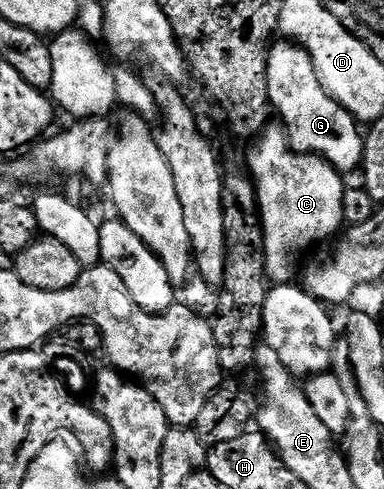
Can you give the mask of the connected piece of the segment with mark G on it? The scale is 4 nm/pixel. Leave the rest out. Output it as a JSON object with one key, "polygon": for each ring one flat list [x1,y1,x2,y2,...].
{"polygon":[[290,41,279,42,275,42,267,52,266,78,269,104,283,118,280,119,290,146,297,153,325,158,339,172,355,172,361,166,365,145,359,122,328,95,306,49]]}

